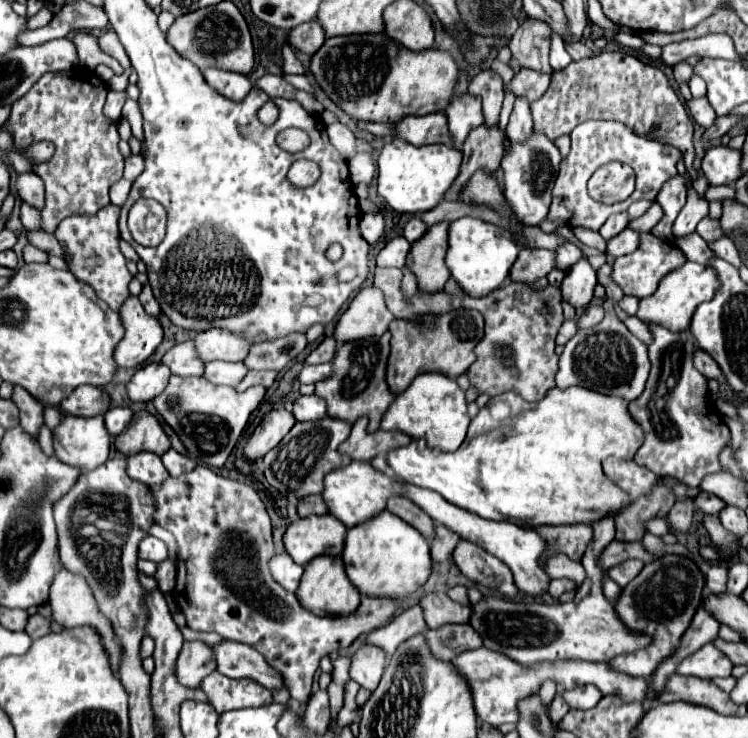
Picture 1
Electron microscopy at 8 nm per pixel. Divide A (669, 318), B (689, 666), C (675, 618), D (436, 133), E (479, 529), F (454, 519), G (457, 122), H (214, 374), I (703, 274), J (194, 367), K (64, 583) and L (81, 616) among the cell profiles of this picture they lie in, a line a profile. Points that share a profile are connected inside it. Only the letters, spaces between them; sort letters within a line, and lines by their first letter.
A I
B
C
D
E F
G
H
J
K L

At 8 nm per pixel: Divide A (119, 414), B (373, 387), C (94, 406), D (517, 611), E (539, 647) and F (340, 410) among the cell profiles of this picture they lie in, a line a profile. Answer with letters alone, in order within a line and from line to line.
A
B F
C
D E

